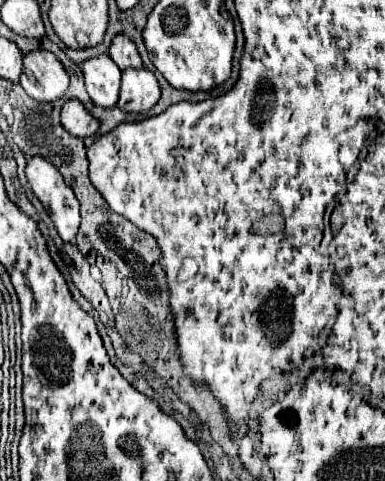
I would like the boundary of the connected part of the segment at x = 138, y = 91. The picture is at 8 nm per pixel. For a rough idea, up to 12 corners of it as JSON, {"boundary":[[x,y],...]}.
{"boundary":[[125,69],[117,107],[145,113],[159,83],[149,69]]}

